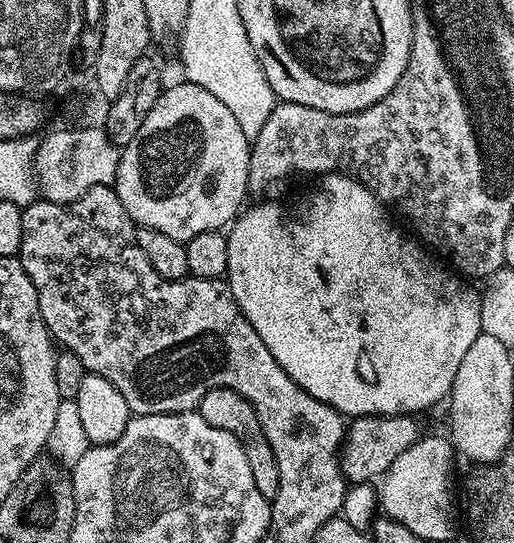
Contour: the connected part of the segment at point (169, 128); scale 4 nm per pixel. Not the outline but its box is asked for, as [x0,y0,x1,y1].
[112,80,251,244]

